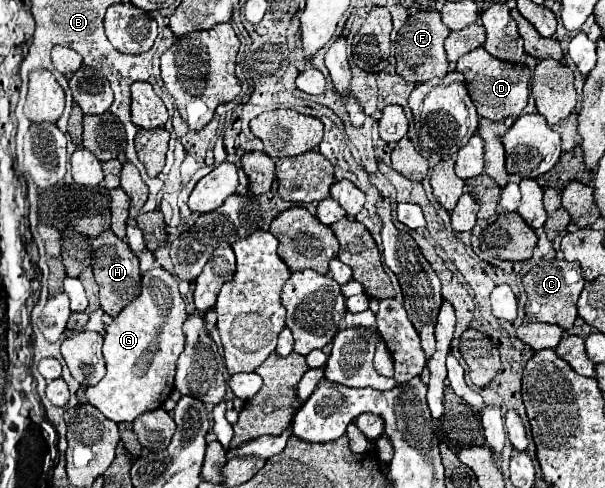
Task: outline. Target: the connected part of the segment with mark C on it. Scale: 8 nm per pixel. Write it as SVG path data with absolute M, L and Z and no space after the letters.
M542 259L536 267L532 267L524 277L522 285L528 293L526 303L526 319L540 323L558 323L566 331L574 325L576 319L576 301L584 289L584 275L580 273L580 265L560 259Z

